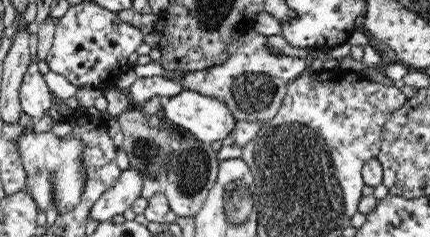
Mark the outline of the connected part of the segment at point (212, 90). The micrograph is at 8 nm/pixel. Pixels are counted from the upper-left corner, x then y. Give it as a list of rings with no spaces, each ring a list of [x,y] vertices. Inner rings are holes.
[[[253,27],[242,35],[237,52],[226,63],[207,70],[184,72],[176,83],[185,90],[217,99],[230,109],[236,122],[263,124],[278,115],[288,84],[308,70],[305,61],[303,57],[275,55],[267,36]]]

